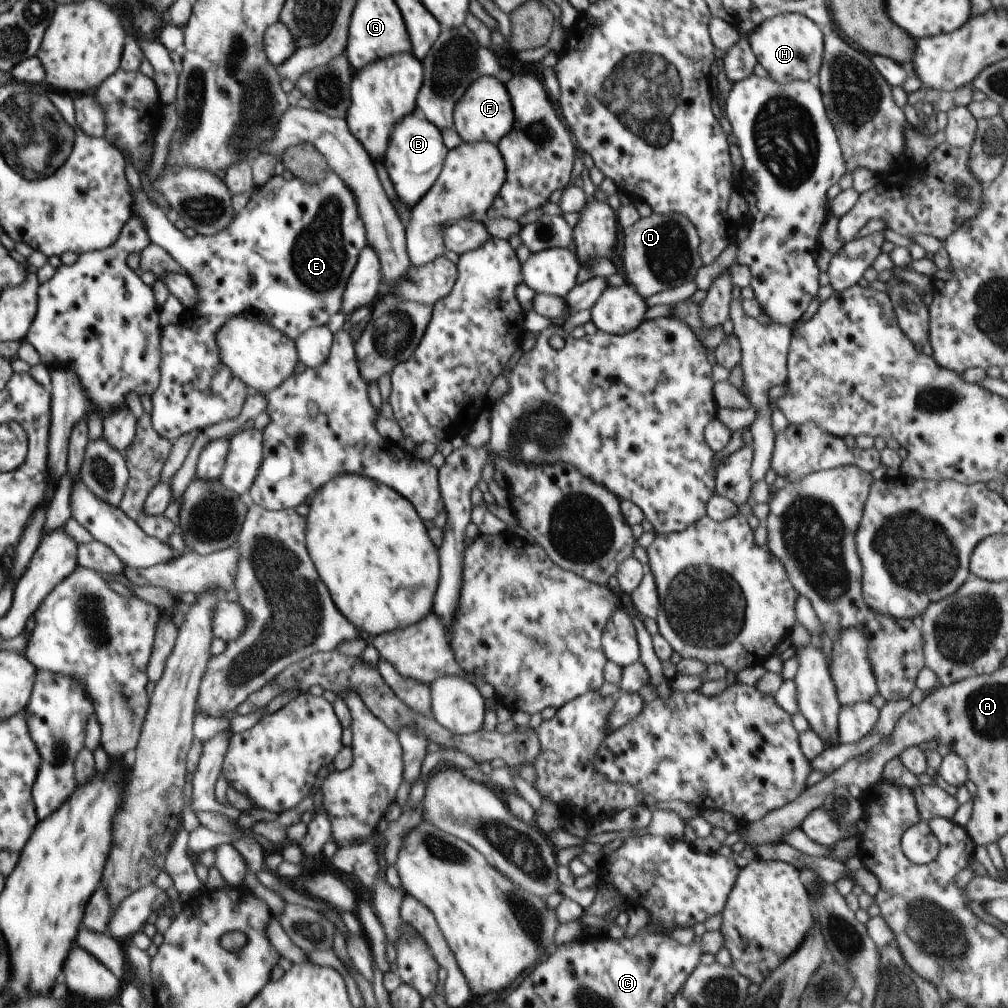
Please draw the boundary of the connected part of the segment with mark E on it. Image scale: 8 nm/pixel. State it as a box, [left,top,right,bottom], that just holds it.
[134,170,367,443]

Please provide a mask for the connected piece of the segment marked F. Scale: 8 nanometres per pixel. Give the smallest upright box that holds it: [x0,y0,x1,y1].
[454,77,515,145]

